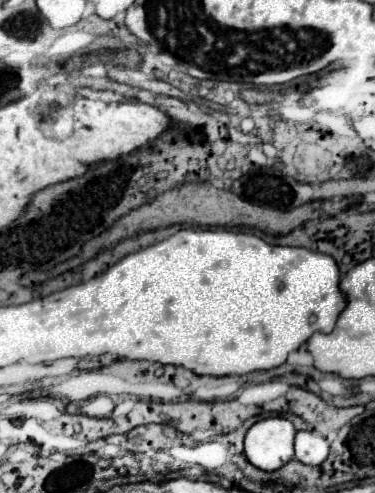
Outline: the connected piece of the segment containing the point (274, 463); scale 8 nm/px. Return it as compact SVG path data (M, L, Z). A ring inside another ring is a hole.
M281 416L255 422L245 436L247 460L267 472L273 472L293 458L295 426Z

